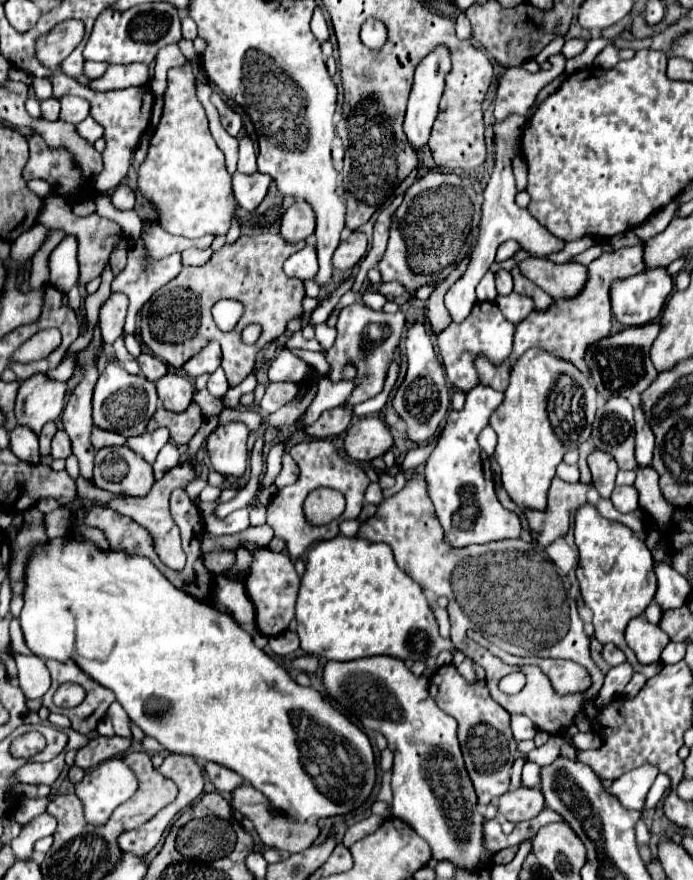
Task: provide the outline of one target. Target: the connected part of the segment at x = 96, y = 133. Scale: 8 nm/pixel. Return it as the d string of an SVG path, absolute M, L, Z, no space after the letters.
M87 116L85 120L81 120L77 124L77 134L81 138L85 138L89 144L95 144L95 140L99 140L103 136L103 128L91 116Z

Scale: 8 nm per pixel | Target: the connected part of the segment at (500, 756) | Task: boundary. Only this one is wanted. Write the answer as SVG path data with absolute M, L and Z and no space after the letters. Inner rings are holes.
M441 666L433 678L431 678L431 696L437 702L437 706L453 716L459 724L459 744L465 760L467 774L473 782L477 804L487 806L489 802L503 796L509 788L509 770L515 760L517 742L511 734L509 726L509 712L505 712L503 706L499 706L485 688L469 688L469 684L459 676L455 666ZM433 680L435 692L433 692Z

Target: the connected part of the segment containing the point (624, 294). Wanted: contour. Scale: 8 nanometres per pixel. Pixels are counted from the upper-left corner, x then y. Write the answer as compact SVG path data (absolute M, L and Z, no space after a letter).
M665 268L659 270L647 270L641 272L637 276L629 276L625 280L617 280L613 282L611 290L609 290L609 298L611 298L611 310L613 316L623 324L623 326L639 326L639 324L647 324L651 320L655 320L661 310L663 304L667 300L667 296L673 290L673 278L665 272Z

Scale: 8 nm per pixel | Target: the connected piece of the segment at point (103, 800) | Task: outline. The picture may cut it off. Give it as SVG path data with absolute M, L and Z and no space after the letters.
M111 758L87 772L74 787L75 794L85 806L87 822L103 824L119 804L133 796L137 780L121 758Z

